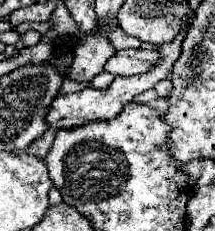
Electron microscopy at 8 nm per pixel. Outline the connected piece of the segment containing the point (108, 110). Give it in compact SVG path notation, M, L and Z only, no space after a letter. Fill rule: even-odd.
M179 33L173 43L165 43L159 47L159 53L161 53L161 61L157 63L157 67L145 75L131 75L131 77L115 77L111 87L105 89L105 91L97 91L97 89L83 89L83 91L77 91L77 93L61 93L57 95L57 99L53 99L53 103L49 105L49 111L47 111L47 123L51 129L73 129L73 127L81 127L85 123L91 123L91 121L99 121L99 119L113 119L121 113L123 105L129 103L135 95L143 93L145 89L151 89L155 87L157 81L165 79L169 73L171 73L171 67L173 63L179 59L181 55L181 43L183 43L185 35Z

